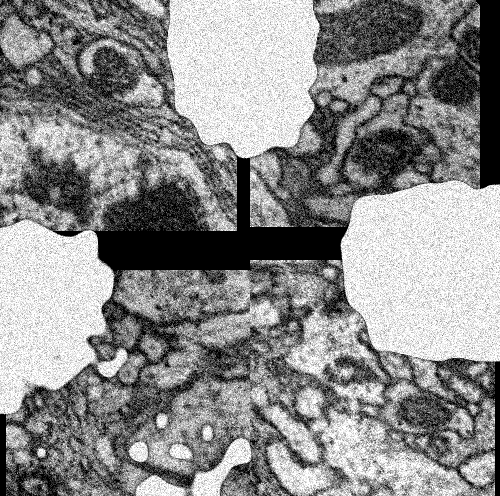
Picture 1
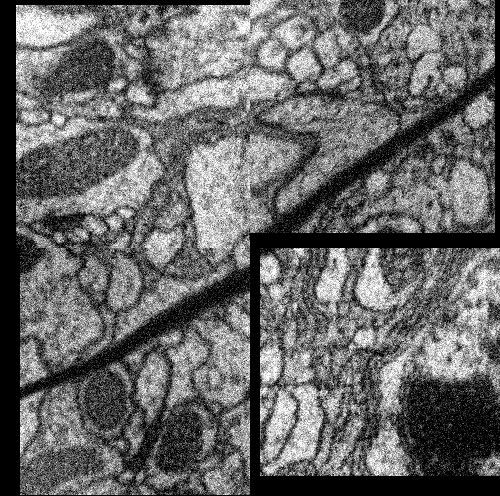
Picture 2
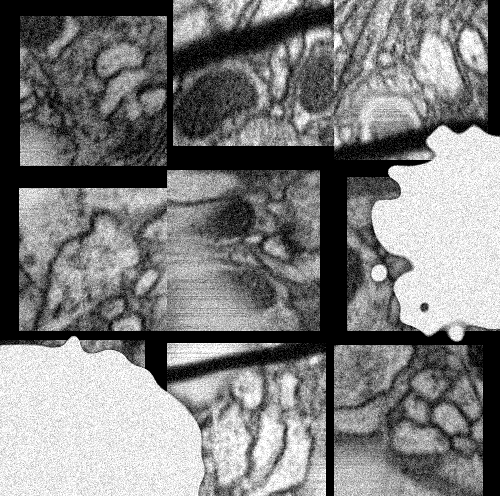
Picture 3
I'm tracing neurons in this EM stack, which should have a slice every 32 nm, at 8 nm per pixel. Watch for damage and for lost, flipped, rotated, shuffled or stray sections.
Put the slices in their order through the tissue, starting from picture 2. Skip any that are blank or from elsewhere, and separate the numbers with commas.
2, 3, 1

